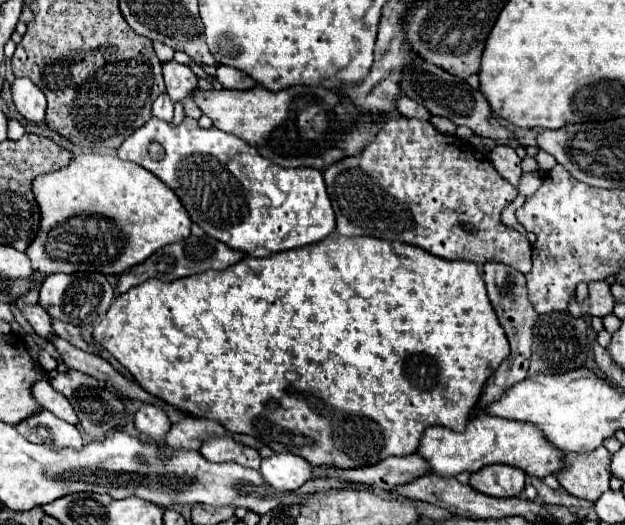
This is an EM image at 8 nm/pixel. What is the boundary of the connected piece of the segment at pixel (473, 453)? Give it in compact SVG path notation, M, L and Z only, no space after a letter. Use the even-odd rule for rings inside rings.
M491 415L471 417L465 431L461 433L455 433L441 425L427 427L419 445L421 447L417 449L417 455L421 455L429 463L431 473L435 475L439 473L441 477L455 477L463 471L475 473L481 467L493 465L493 463L507 463L523 469L527 475L545 477L545 475L555 475L561 469L561 461L563 461L563 453L551 447L543 439L541 431L531 423L509 421L509 419L491 417Z

